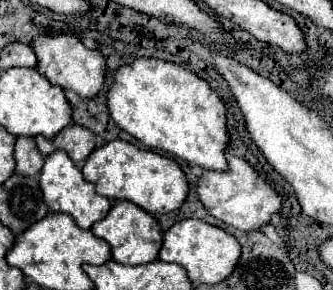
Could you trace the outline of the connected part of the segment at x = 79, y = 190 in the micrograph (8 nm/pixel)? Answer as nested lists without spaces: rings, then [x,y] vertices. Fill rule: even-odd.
[[[52,153],[52,157],[46,157],[44,167],[40,171],[40,189],[44,195],[44,201],[48,205],[50,211],[56,213],[68,213],[74,217],[76,225],[82,229],[90,229],[96,221],[104,219],[106,213],[110,211],[110,199],[96,195],[94,185],[88,185],[80,173],[80,169],[76,167],[74,161],[68,159],[66,153]]]

